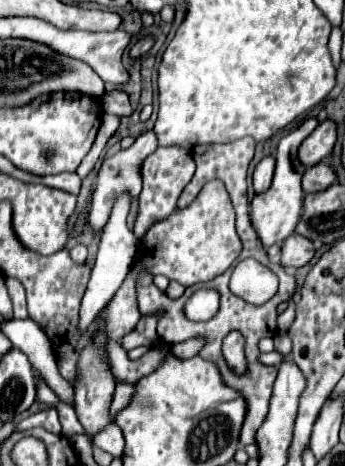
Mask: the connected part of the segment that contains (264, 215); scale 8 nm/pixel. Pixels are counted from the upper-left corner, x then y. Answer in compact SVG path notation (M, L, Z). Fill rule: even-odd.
M309 118L305 120L297 130L289 132L287 136L281 138L279 142L279 148L277 148L277 168L275 168L275 176L273 176L273 184L267 192L263 194L257 194L251 202L251 224L259 236L259 240L265 244L265 246L271 246L271 244L277 244L277 242L283 242L285 238L289 238L291 234L295 234L295 226L299 224L299 214L303 212L303 198L305 198L305 192L301 188L301 178L303 178L303 172L297 172L295 170L295 164L293 164L293 154L297 154L301 142L317 128L317 120L315 118Z

